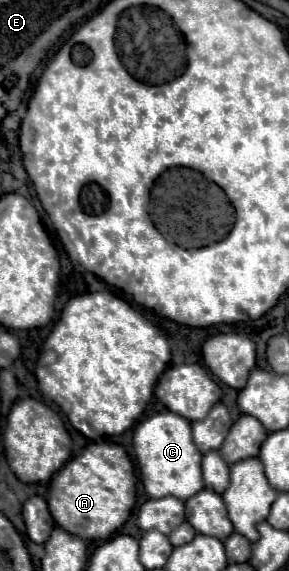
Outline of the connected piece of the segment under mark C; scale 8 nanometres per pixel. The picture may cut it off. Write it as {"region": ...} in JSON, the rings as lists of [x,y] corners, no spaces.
{"region":[[[159,412],[151,418],[145,418],[143,422],[137,424],[135,434],[133,434],[133,450],[137,456],[137,464],[141,470],[141,480],[145,486],[145,492],[151,498],[165,498],[167,494],[171,494],[173,498],[179,500],[187,500],[191,498],[191,494],[197,494],[203,488],[203,476],[201,476],[201,452],[197,450],[197,446],[193,444],[191,438],[191,422],[175,412]]]}

